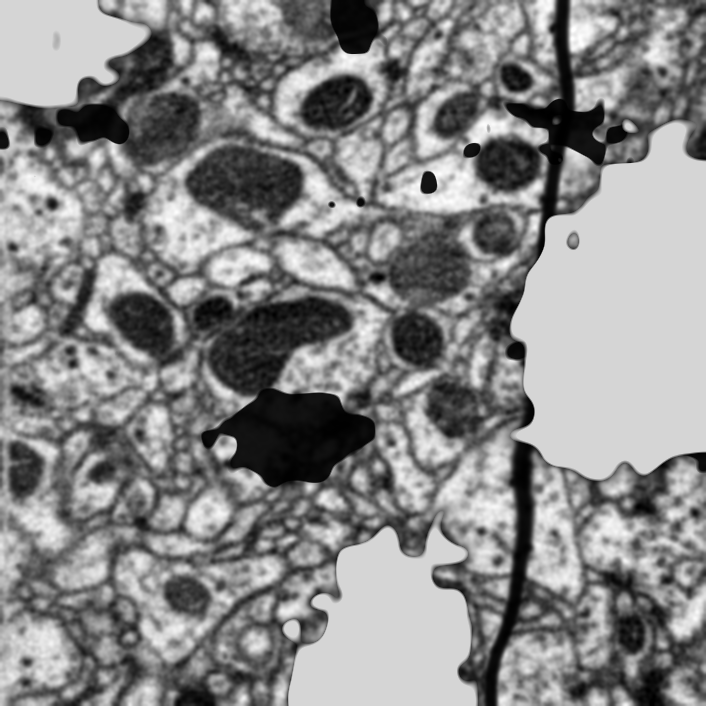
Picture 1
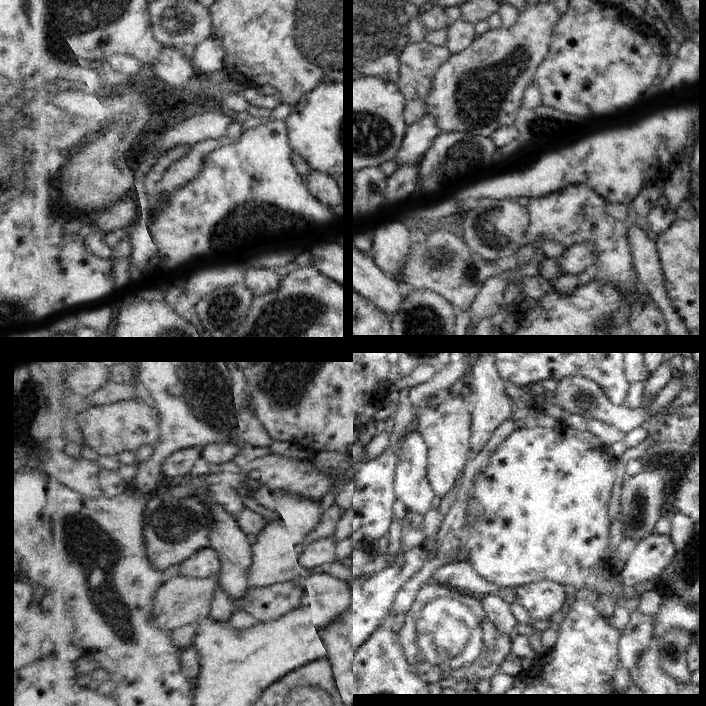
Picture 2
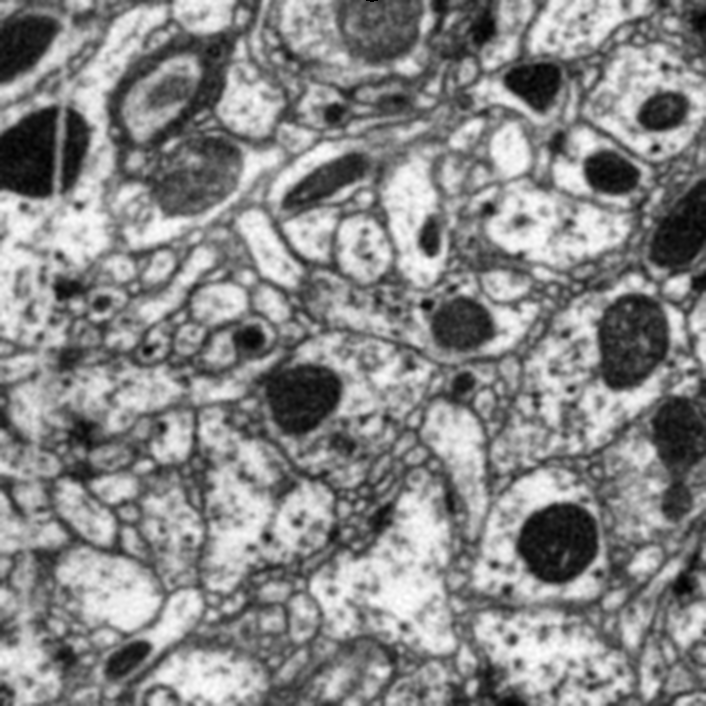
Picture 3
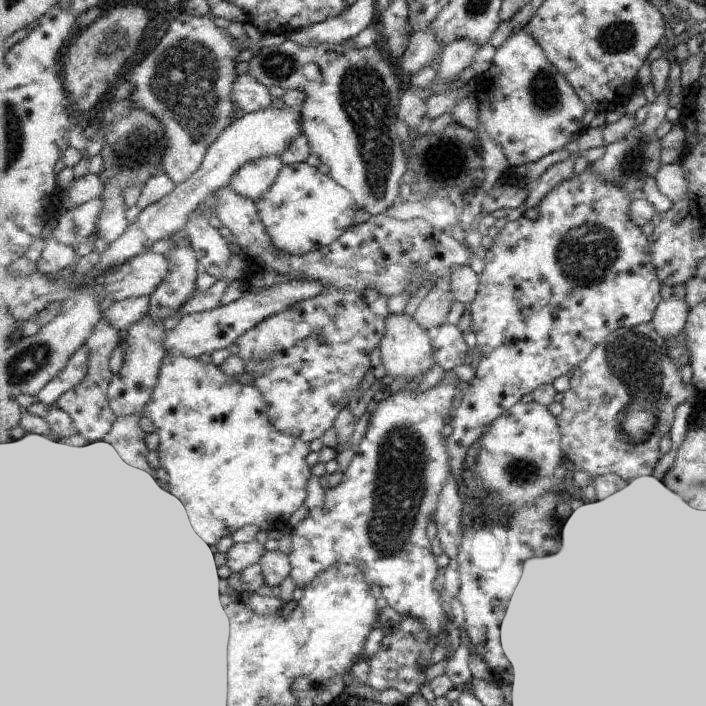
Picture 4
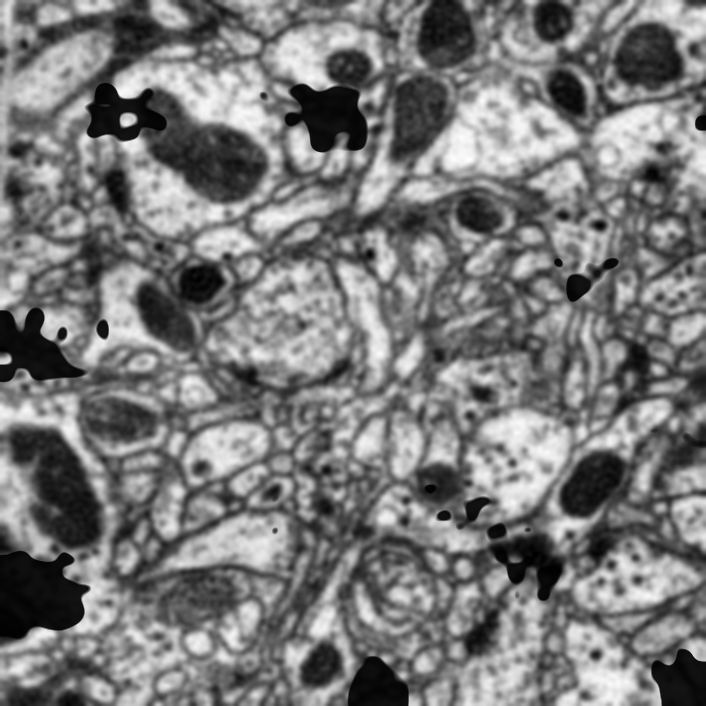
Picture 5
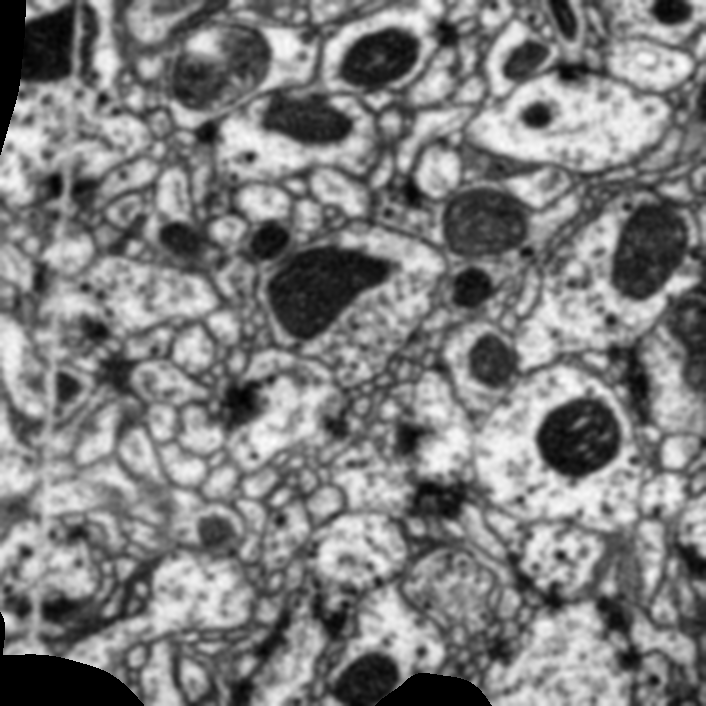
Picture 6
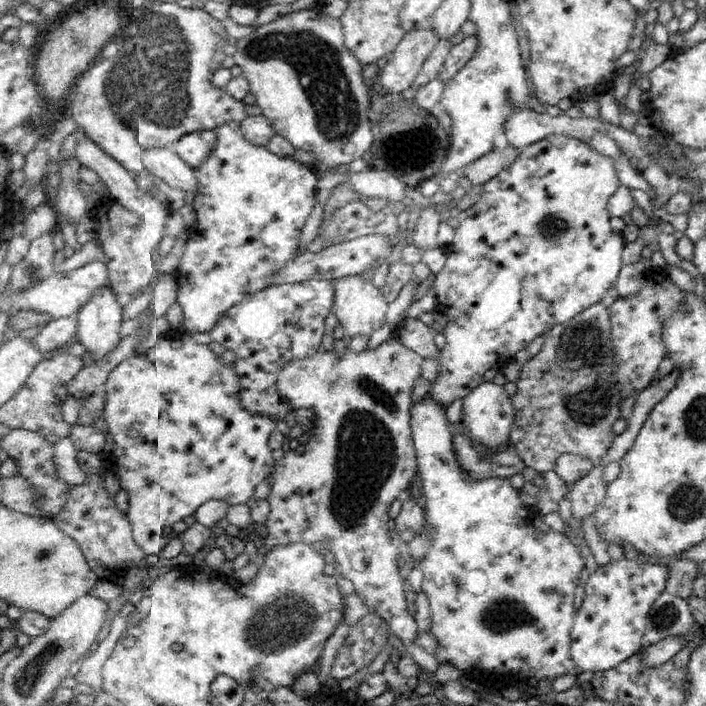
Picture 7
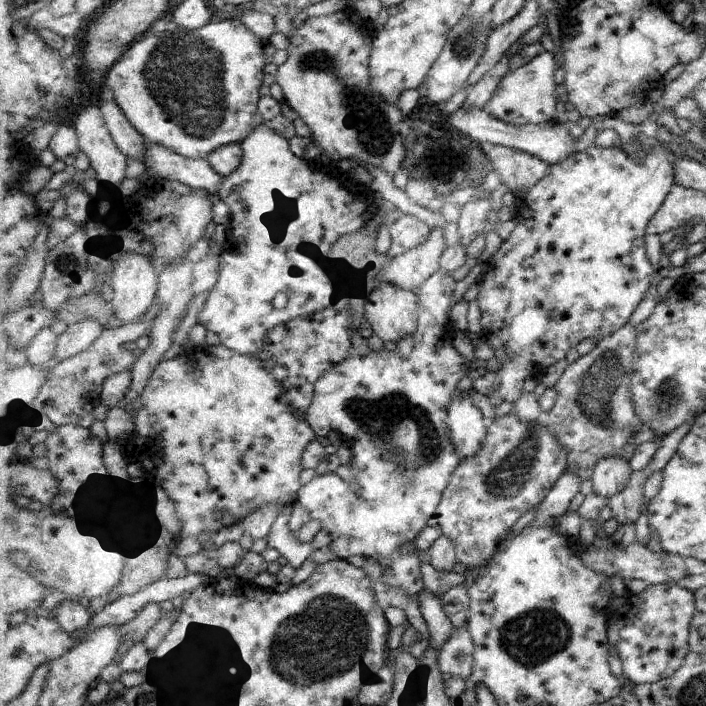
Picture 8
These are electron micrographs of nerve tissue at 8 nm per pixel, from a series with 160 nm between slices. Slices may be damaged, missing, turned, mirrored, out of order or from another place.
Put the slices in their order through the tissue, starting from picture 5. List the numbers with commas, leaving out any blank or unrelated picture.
5, 2, 1, 6, 3, 4, 7, 8

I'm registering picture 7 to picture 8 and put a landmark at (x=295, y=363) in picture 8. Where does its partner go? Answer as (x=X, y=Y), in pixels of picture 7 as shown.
(x=257, y=346)

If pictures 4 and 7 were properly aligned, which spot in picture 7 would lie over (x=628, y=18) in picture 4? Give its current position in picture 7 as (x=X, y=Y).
(x=590, y=1)

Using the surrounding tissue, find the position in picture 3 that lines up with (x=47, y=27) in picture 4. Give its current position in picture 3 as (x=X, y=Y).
(x=113, y=57)

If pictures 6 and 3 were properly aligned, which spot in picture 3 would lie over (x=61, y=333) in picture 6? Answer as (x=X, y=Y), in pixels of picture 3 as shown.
(x=42, y=436)

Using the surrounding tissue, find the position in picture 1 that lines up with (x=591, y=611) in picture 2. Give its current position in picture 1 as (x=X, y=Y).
(x=543, y=594)

